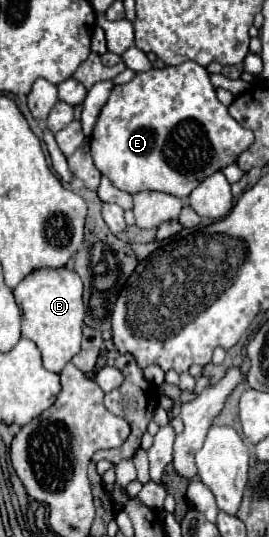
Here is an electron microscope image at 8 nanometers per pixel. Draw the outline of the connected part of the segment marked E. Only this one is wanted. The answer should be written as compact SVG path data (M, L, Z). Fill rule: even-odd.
M183 62L163 70L139 72L127 84L115 86L91 136L91 156L97 170L107 176L119 190L137 194L143 190L159 190L177 198L187 198L193 188L213 172L233 164L241 152L253 144L253 132L233 120L209 82L209 72L195 64Z

